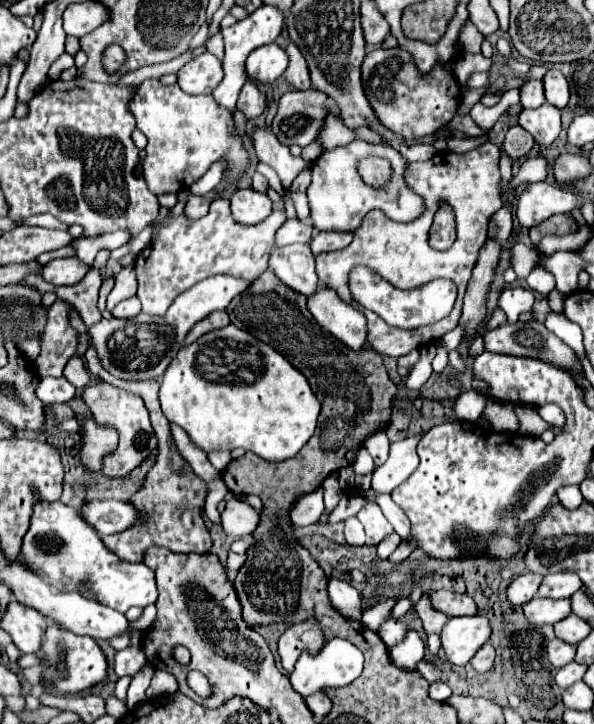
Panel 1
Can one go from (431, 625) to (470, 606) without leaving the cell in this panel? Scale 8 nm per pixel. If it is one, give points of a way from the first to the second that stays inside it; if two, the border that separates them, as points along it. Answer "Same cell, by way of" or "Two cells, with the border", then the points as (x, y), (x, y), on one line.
Two cells, with the border (427, 593), (427, 598), (431, 603), (431, 608), (435, 609), (436, 611), (439, 611), (440, 613), (443, 613), (444, 615), (447, 615), (449, 618)

